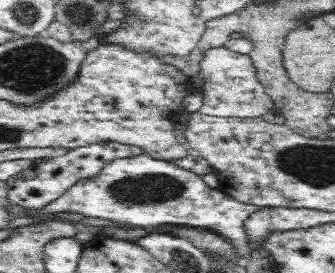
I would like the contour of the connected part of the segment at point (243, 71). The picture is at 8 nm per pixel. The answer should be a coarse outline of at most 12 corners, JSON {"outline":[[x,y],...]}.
{"outline":[[204,52],[199,113],[255,118],[274,112],[249,56]]}

